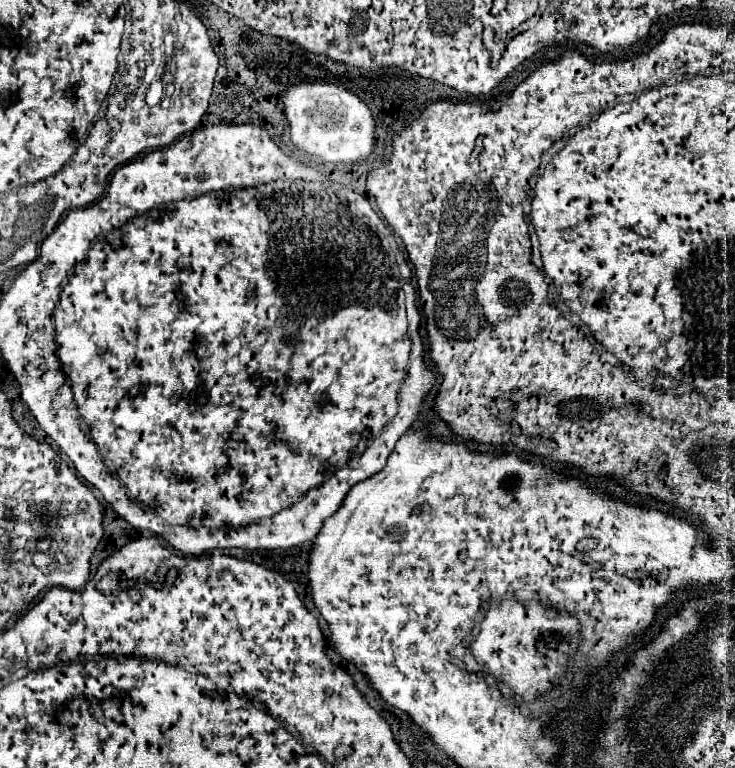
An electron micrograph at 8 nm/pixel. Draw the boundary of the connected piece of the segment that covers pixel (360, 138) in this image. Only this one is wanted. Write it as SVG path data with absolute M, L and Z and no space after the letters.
M300 82L284 90L282 102L296 148L324 162L356 162L370 156L374 148L374 118L358 96L336 84Z

